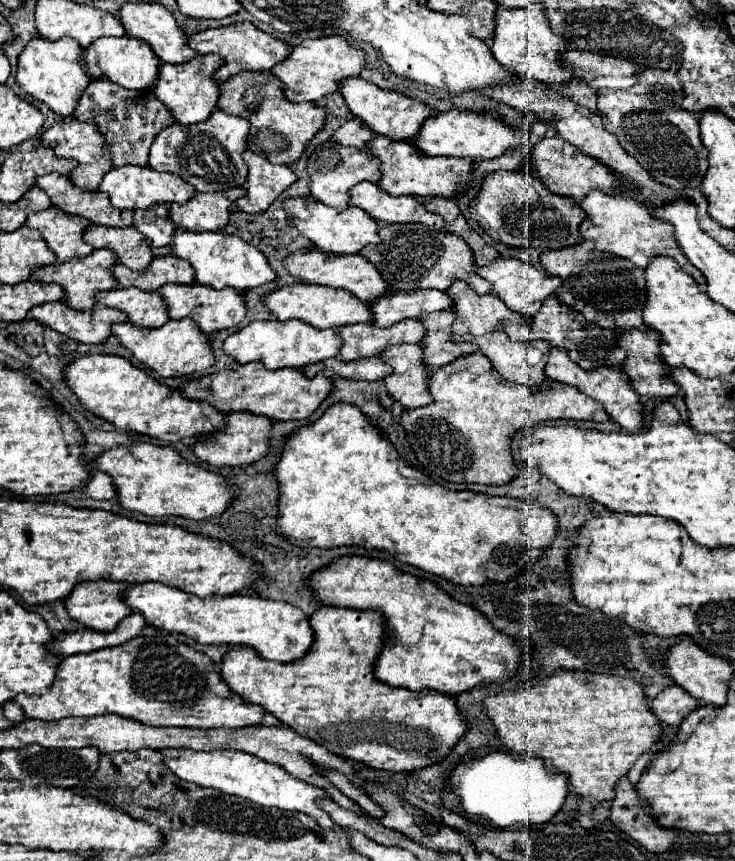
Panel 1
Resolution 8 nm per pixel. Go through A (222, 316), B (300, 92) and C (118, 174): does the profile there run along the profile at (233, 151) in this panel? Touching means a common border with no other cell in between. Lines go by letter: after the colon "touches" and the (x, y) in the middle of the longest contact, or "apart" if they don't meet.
A: apart
B: apart
C: touches (176, 174)

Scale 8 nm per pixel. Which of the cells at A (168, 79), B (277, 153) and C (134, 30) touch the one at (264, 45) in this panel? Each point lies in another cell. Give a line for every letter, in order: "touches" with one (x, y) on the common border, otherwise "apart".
A: touches (221, 64)
B: touches (245, 70)
C: touches (191, 46)

